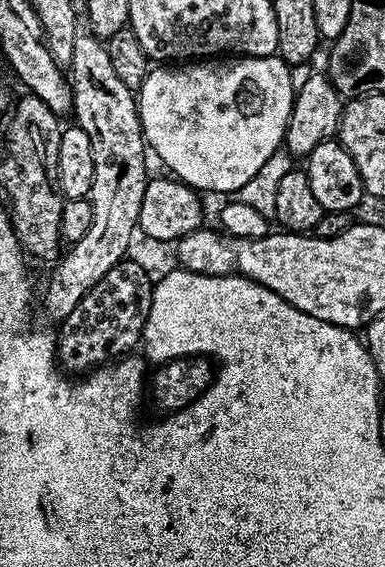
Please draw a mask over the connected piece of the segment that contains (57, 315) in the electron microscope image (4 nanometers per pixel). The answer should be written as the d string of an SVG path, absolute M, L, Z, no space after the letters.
M78 32L68 69L71 71L73 87L72 117L91 139L95 176L91 180L88 196L92 210L91 228L87 228L83 240L72 243L64 251L45 286L45 310L54 324L60 324L67 316L71 316L79 300L83 300L83 296L99 282L100 277L128 255L125 253L133 242L133 233L136 235L139 230L139 204L143 204L147 181L147 143L141 133L139 102L134 91L129 90L119 76L115 76L115 68L111 68L111 56L107 56L105 51L105 42L91 32Z

